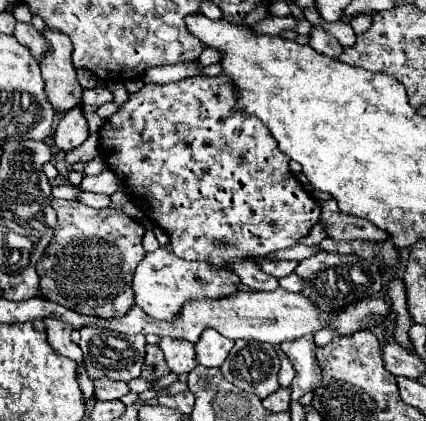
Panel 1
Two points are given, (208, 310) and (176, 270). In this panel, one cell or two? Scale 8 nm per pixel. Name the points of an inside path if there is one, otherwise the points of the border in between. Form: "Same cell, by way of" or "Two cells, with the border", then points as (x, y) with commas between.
Two cells, with the border (178, 316), (179, 312), (181, 312), (181, 308), (189, 300), (201, 300), (201, 298), (211, 298), (211, 300), (217, 300), (217, 298), (232, 296)

